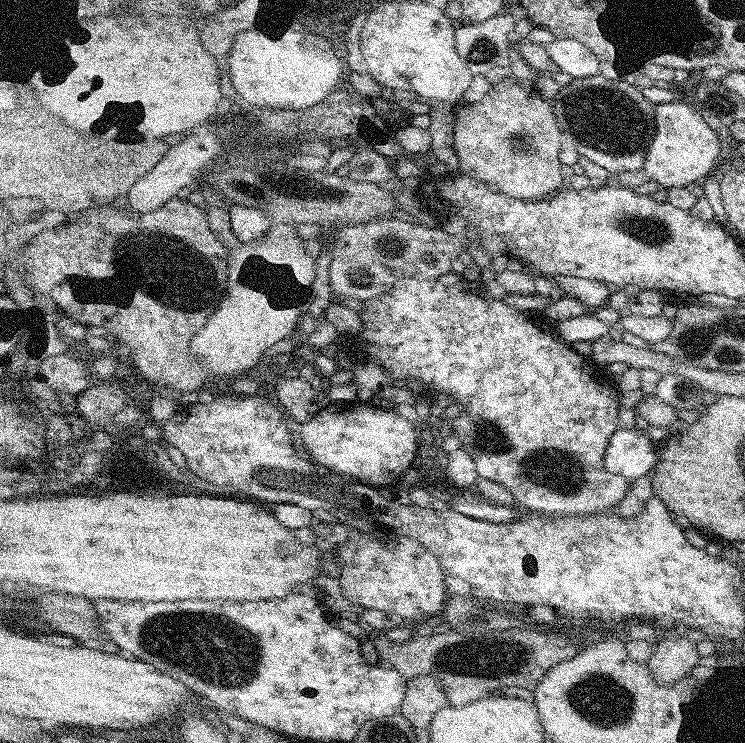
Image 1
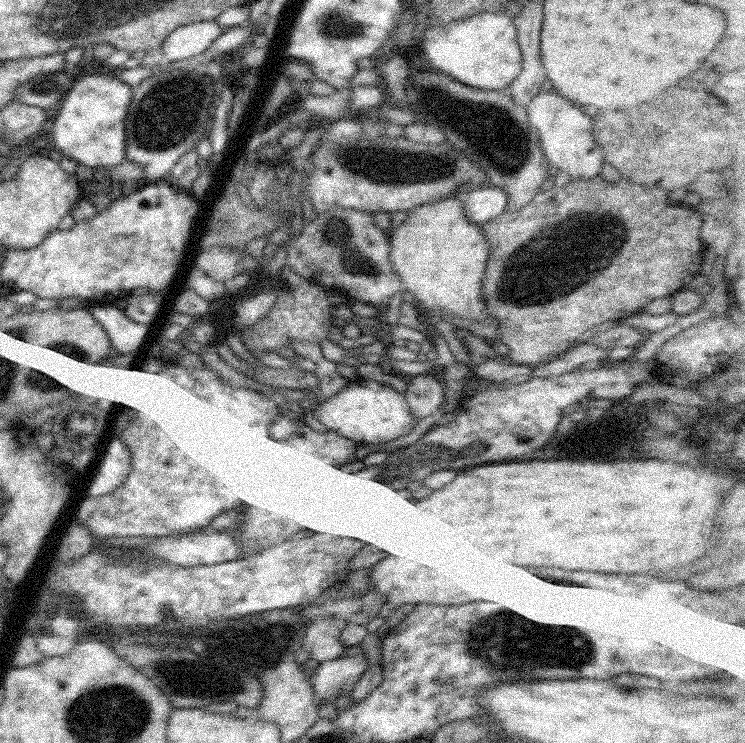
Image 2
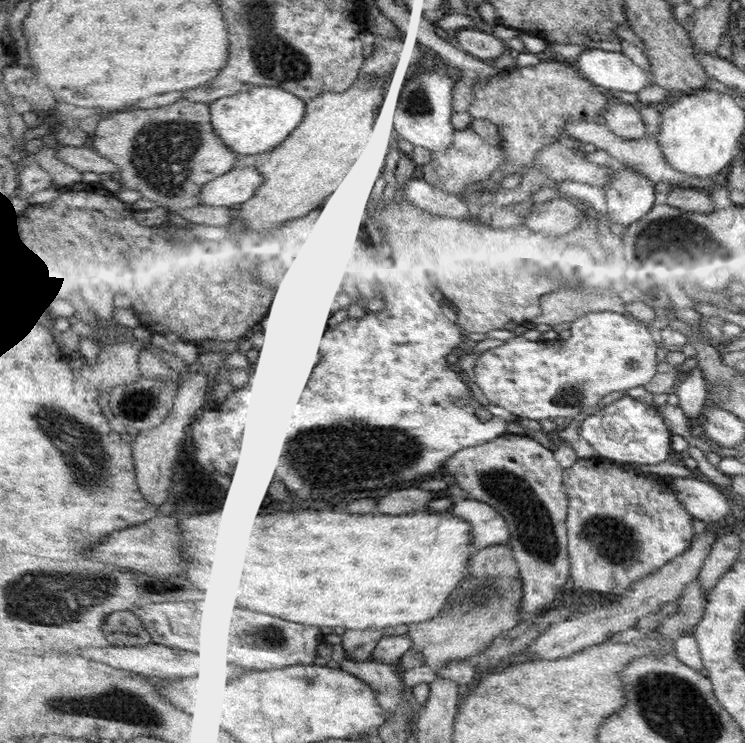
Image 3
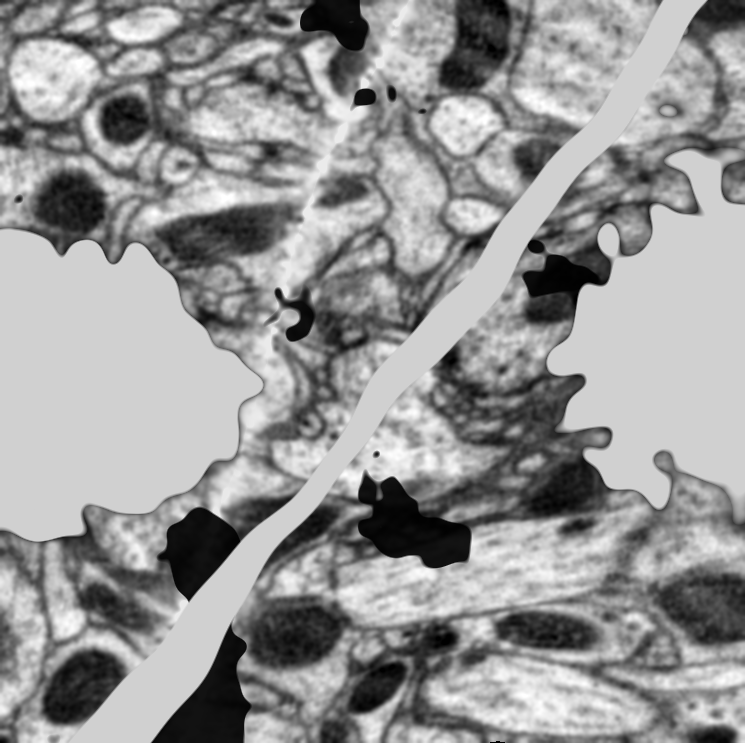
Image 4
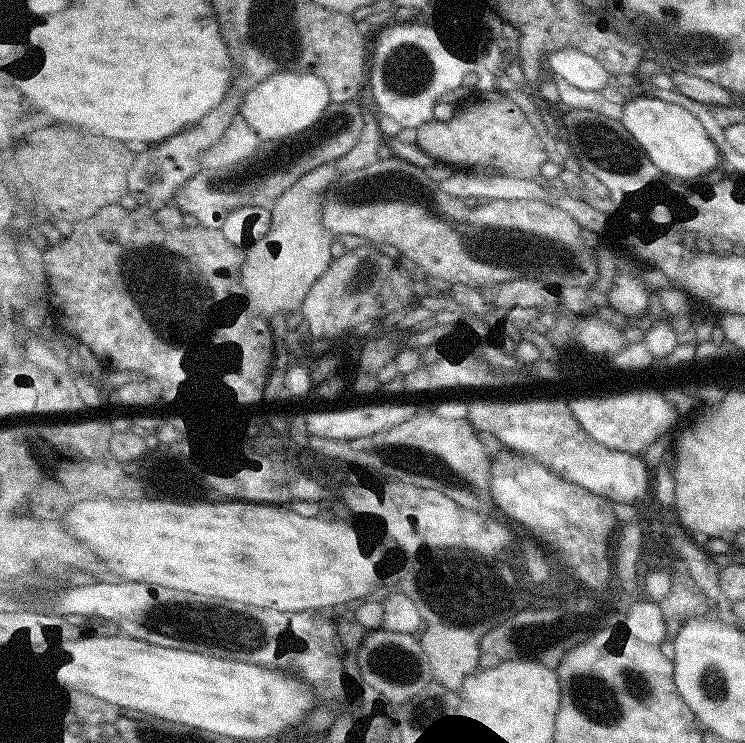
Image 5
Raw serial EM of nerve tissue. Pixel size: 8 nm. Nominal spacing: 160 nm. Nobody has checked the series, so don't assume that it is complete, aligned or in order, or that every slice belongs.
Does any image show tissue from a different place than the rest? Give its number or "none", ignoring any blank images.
none

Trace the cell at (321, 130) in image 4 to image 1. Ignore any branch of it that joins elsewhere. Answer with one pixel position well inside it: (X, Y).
(511, 138)

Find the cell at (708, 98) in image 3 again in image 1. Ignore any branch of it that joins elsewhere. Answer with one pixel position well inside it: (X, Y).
(686, 148)

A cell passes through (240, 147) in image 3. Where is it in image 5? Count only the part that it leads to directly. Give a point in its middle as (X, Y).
(287, 103)

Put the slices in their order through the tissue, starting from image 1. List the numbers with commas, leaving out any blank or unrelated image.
1, 2, 5, 4, 3

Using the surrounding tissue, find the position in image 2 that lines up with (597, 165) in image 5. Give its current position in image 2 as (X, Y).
(178, 147)

